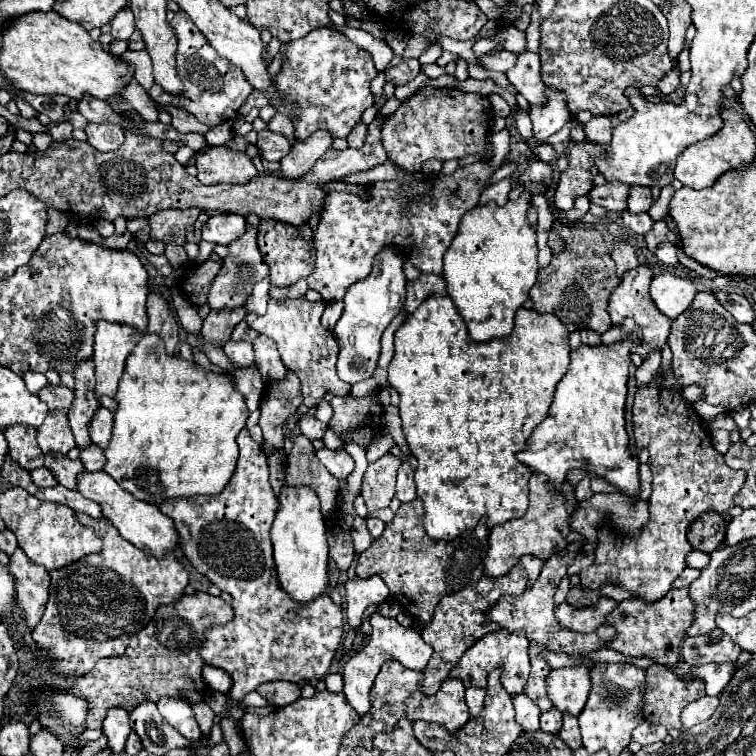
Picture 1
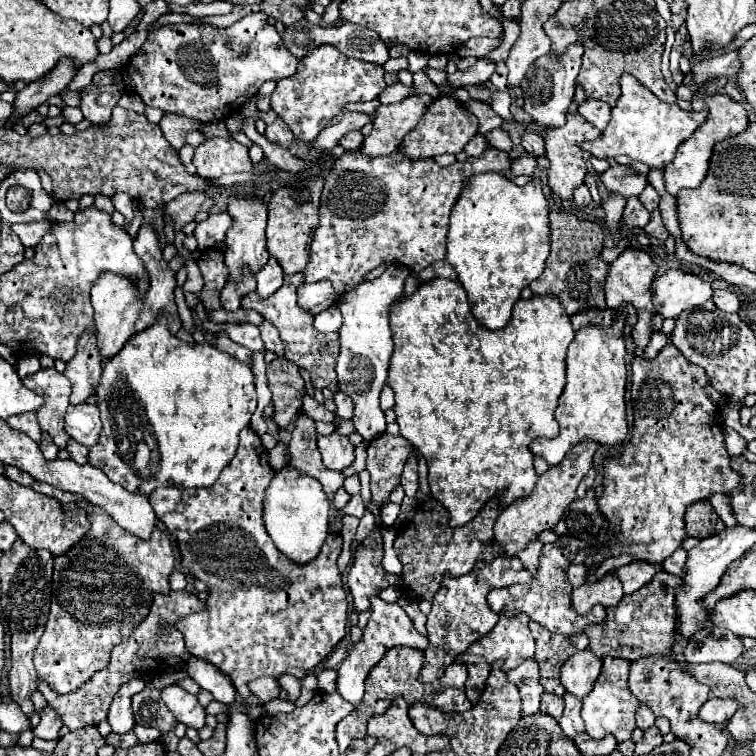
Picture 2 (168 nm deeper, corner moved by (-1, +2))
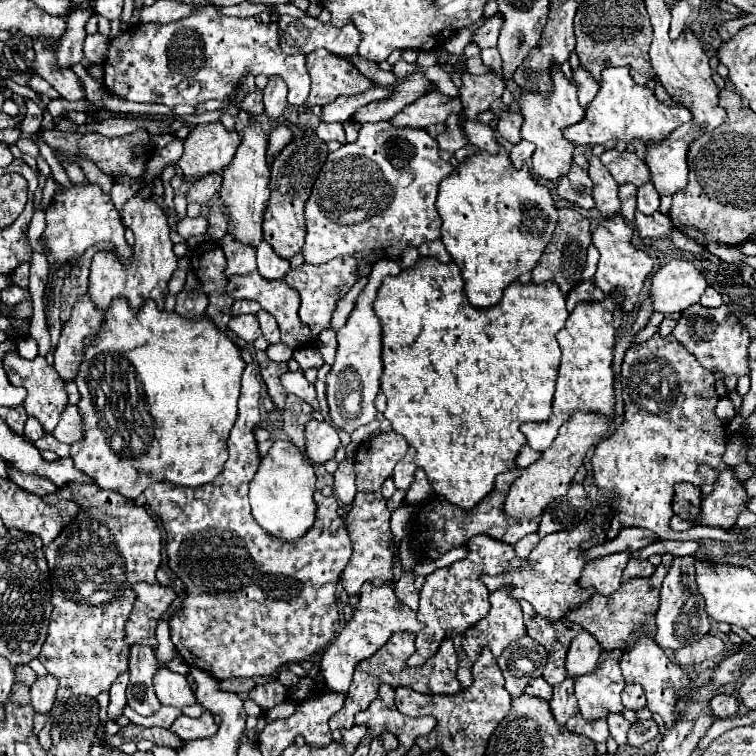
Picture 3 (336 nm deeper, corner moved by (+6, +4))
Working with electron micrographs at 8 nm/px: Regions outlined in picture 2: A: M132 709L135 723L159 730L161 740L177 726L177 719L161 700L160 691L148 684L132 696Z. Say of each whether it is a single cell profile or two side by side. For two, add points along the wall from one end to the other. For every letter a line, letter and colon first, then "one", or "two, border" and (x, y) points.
A: one

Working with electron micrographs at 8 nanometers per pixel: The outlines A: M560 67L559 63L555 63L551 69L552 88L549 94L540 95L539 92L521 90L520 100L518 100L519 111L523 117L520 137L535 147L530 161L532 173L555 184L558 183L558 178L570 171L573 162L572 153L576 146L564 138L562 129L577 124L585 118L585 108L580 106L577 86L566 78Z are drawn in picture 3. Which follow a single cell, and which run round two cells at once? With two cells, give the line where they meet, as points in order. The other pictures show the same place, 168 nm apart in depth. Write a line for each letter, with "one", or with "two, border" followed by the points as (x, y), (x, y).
A: one

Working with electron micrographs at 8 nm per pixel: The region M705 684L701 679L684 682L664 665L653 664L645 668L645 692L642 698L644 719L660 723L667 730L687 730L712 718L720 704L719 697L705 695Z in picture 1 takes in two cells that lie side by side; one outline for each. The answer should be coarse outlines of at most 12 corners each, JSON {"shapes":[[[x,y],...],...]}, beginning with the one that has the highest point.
{"shapes":[[[669,667],[645,668],[642,715],[683,729],[682,709],[705,695]],[[704,695],[682,709],[683,730],[712,718],[719,697]]]}

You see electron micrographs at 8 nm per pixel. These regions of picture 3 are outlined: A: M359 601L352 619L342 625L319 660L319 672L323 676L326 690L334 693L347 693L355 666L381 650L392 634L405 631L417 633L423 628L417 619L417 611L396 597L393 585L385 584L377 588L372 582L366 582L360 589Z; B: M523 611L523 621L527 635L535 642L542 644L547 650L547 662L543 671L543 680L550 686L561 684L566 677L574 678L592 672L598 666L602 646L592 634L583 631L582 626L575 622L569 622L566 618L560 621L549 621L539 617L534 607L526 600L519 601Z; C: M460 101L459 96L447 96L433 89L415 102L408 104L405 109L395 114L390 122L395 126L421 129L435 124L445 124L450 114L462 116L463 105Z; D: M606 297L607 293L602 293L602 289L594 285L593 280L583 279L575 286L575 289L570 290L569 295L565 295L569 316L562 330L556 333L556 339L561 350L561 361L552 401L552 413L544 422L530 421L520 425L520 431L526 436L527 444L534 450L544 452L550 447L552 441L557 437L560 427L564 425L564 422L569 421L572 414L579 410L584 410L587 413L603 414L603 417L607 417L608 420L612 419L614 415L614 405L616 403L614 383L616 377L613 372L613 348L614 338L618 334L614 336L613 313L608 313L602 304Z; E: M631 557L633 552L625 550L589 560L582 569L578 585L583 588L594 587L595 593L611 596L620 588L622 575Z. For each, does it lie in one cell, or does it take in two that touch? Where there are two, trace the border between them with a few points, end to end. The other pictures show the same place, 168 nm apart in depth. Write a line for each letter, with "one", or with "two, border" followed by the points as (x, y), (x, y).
A: one
B: two, border (582, 632), (568, 646), (564, 661), (568, 676)
C: one
D: two, border (601, 302), (581, 301), (571, 313)
E: one

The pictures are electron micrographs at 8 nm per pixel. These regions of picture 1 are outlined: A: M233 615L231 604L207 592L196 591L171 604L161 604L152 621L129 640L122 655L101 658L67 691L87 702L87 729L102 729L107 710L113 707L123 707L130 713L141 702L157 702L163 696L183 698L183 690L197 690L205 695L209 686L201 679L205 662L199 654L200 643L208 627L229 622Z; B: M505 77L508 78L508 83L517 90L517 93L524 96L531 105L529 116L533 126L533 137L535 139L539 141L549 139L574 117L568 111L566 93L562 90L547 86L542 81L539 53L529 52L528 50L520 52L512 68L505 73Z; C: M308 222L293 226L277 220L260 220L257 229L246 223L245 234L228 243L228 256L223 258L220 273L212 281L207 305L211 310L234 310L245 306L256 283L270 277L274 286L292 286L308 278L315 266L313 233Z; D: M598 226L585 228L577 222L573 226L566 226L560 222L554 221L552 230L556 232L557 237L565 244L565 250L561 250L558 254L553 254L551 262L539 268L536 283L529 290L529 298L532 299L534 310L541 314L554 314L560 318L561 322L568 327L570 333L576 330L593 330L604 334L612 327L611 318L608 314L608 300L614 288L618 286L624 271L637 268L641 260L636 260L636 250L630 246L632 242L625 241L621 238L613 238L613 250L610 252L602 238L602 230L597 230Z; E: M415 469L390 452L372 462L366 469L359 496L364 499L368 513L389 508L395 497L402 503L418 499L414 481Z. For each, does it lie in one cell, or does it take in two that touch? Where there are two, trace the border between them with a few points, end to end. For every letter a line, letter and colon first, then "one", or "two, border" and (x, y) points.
A: one
B: two, border (545, 85), (544, 102), (531, 105)
C: two, border (257, 229), (256, 243), (263, 260), (267, 264), (269, 275)
D: two, border (611, 252), (609, 255), (614, 262), (616, 274), (619, 278)
E: two, border (402, 462), (396, 472), (395, 496)

